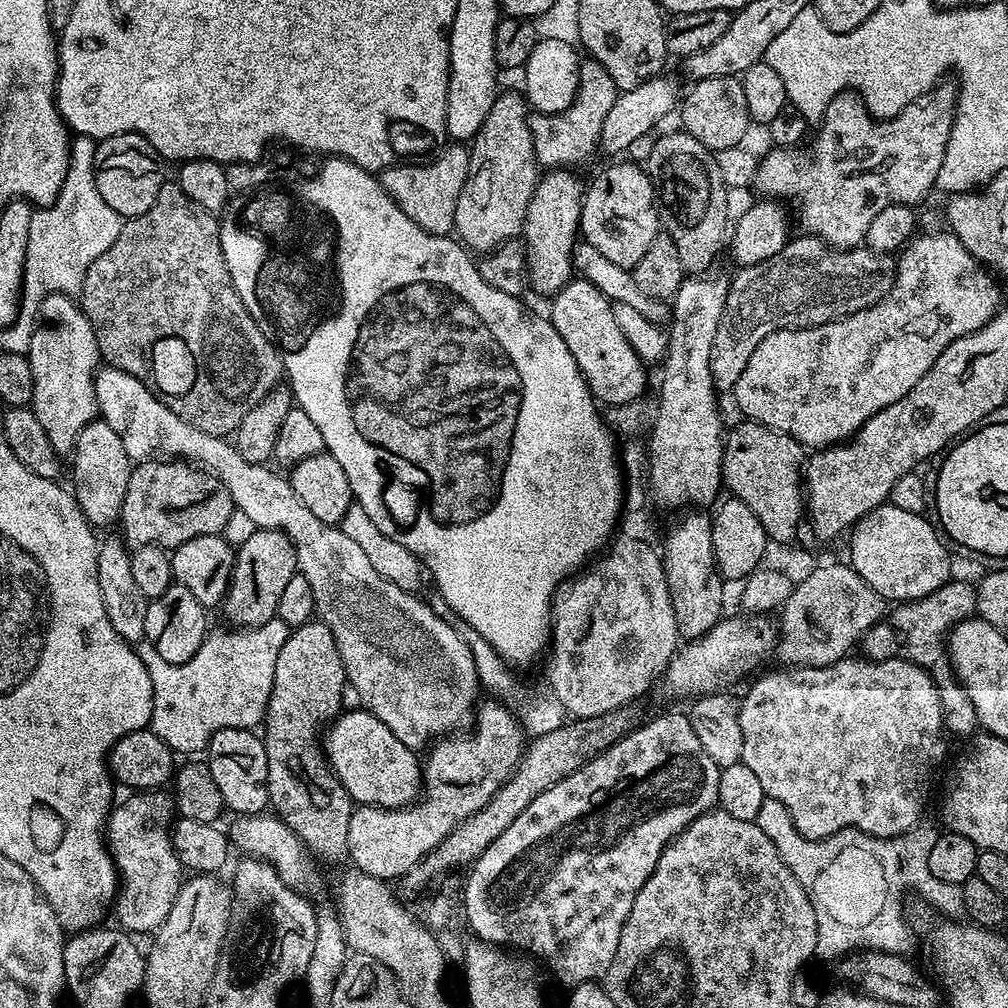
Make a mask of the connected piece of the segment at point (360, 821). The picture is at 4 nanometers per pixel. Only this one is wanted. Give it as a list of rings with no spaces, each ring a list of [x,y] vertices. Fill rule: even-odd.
[[[484,780],[484,784],[476,784],[476,788],[436,788],[436,792],[432,792],[432,796],[421,795],[407,808],[353,807],[350,818],[350,838],[348,839],[348,856],[352,860],[351,863],[360,871],[379,880],[399,881],[421,860],[425,860],[463,820],[470,818],[478,810],[482,810],[482,806],[486,806],[486,802],[490,802],[490,798],[498,789],[500,789],[500,785],[496,780]]]

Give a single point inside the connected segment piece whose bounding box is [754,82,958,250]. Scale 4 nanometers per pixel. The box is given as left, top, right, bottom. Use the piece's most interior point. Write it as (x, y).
(858, 165)

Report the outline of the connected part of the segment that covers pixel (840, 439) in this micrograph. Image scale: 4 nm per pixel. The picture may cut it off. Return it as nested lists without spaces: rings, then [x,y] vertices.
[[[943,231],[928,232],[925,236],[917,234],[904,245],[898,256],[898,267],[894,272],[892,289],[877,304],[862,308],[849,316],[841,316],[838,320],[816,324],[813,328],[779,328],[777,332],[767,336],[758,346],[758,350],[754,350],[754,354],[750,354],[750,362],[746,362],[746,370],[742,370],[742,378],[738,378],[734,389],[737,404],[735,407],[749,420],[757,420],[760,424],[793,436],[805,449],[819,450],[831,448],[833,444],[842,444],[853,439],[858,429],[870,417],[878,414],[878,410],[901,400],[920,381],[922,374],[926,374],[926,370],[930,370],[930,366],[934,366],[934,362],[940,357],[942,350],[946,350],[946,346],[950,346],[950,342],[954,342],[959,336],[965,336],[986,326],[986,322],[990,322],[1002,307],[1001,285],[993,279],[989,269],[985,268],[979,260],[975,260],[970,254],[970,250],[966,250],[966,246],[962,246],[962,242],[958,242],[958,238],[952,235],[951,231]]]

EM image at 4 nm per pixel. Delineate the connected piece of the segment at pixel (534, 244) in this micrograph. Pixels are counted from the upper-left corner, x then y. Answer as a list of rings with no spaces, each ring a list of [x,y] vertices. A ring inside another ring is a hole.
[[[548,170],[536,181],[536,189],[530,198],[530,206],[526,206],[526,218],[522,233],[522,244],[526,249],[526,280],[540,296],[551,298],[561,292],[573,279],[572,252],[578,243],[580,230],[580,202],[582,199],[582,180],[572,170]]]

